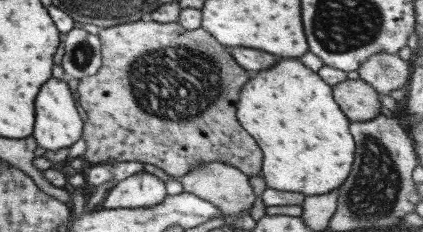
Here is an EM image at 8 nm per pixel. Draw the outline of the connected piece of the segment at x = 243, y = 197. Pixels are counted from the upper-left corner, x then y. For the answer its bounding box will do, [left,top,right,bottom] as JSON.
[176,162,254,216]

